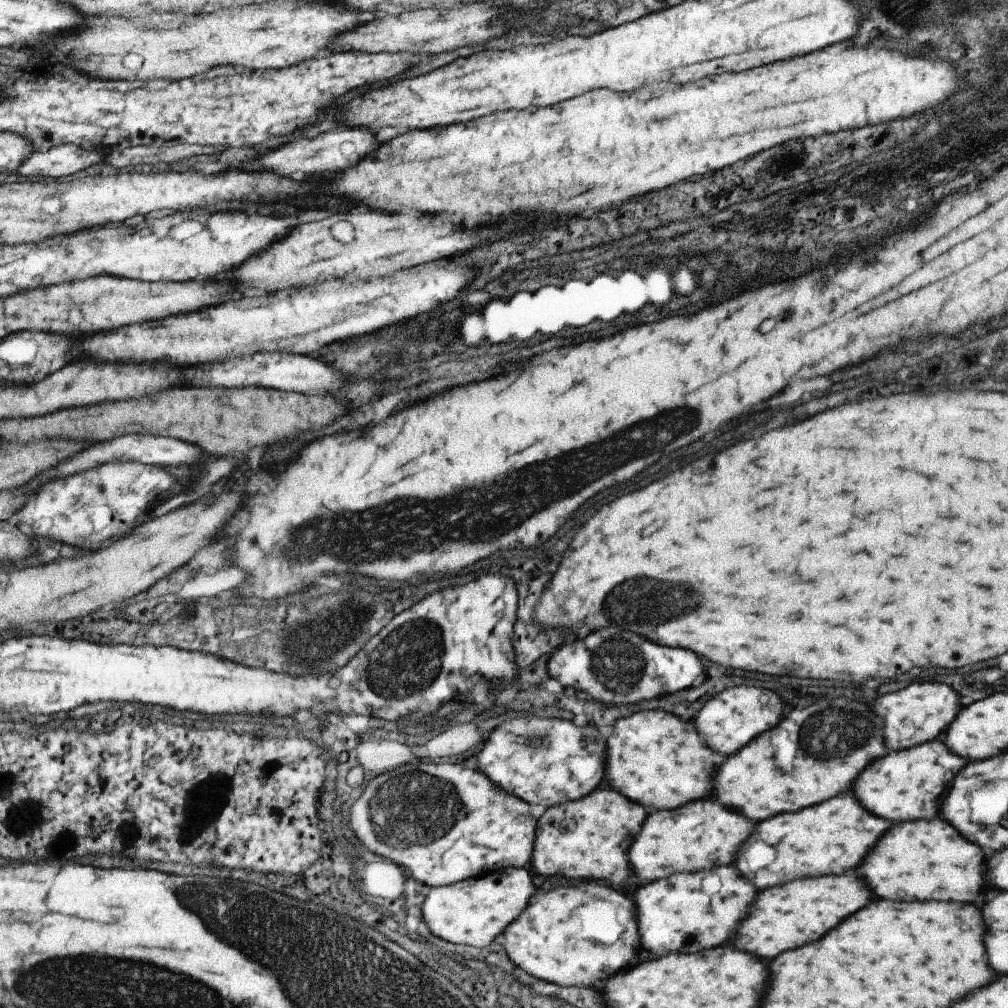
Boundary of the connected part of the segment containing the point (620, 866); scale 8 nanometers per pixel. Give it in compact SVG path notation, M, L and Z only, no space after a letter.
M598 788L590 796L550 807L537 822L532 866L542 876L566 876L572 880L603 880L622 884L634 870L628 862L628 850L642 830L646 808L626 800L616 790Z

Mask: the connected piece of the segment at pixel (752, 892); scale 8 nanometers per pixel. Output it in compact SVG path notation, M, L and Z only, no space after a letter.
M730 865L696 874L674 874L666 880L646 884L636 892L635 900L640 942L658 956L670 952L692 954L720 946L734 938L738 924L748 916L748 908L757 898L758 890L754 884L742 878Z

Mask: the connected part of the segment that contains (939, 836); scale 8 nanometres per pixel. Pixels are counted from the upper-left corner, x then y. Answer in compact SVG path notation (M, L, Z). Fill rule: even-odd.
M942 818L934 820L918 820L894 824L890 832L876 844L870 856L866 856L860 876L870 884L872 892L880 898L888 900L958 900L958 902L974 902L984 886L984 854L982 850L962 838L962 834Z

